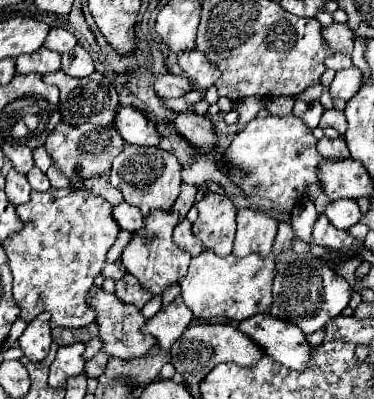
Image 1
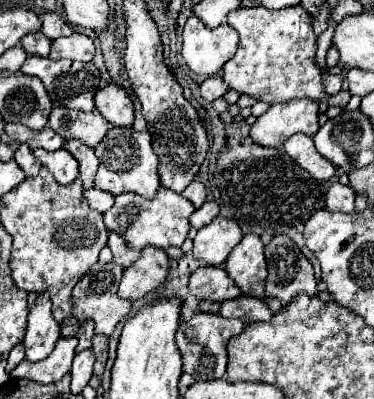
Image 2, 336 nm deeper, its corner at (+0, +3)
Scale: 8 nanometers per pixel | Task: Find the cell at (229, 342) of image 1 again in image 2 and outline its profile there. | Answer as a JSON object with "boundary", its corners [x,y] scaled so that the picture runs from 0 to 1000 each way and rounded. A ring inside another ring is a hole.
{"boundary":[[[521,784],[505,805],[489,805],[473,830],[473,870],[489,890],[489,930],[521,955],[591,950],[607,925],[607,855],[623,840],[639,840],[650,815],[650,805],[602,799],[570,784]]]}

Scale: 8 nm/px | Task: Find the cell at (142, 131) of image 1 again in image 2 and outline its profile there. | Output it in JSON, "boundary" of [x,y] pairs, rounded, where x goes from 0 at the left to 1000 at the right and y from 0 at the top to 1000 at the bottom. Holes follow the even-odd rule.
{"boundary":[[[291,208],[254,233],[254,268],[302,313],[345,318],[356,308],[356,258],[340,228],[307,208]]]}

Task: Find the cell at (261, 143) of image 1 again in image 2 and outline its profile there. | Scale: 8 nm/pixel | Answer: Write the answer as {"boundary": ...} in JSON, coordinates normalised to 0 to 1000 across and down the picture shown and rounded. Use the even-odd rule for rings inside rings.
{"boundary":[[[778,248],[767,258],[735,258],[698,293],[687,293],[687,303],[671,318],[671,348],[703,368],[751,368],[789,333],[816,333],[816,338],[837,343],[853,328],[848,293],[853,293],[848,253]]]}

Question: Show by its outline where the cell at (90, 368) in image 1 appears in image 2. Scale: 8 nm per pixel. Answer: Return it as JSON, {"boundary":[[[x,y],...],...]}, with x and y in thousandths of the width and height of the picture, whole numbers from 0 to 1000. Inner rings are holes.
{"boundary":[[[254,840],[249,845],[249,880],[254,880],[254,940],[270,945],[281,910],[286,910],[286,845],[281,840]]]}

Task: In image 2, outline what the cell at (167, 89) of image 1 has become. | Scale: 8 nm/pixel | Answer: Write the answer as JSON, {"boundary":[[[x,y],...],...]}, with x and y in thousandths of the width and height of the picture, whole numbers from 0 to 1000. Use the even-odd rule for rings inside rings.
{"boundary":[[[570,188],[570,193],[559,193],[559,198],[548,198],[537,213],[532,213],[532,223],[537,223],[537,243],[548,248],[548,253],[575,253],[575,248],[586,248],[586,243],[596,243],[607,228],[612,228],[612,218],[607,218],[607,208],[586,193],[586,188]]]}

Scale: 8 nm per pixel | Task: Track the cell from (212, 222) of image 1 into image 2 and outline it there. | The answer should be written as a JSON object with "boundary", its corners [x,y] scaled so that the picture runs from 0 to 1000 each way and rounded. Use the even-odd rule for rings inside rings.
{"boundary":[[[580,544],[564,564],[532,574],[516,599],[516,644],[553,664],[591,664],[644,599],[650,579],[628,554]]]}

